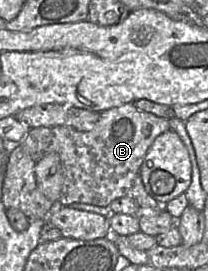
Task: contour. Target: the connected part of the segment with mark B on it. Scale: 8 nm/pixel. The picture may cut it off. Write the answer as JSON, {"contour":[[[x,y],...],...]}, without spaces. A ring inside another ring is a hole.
{"contour":[[[127,103],[101,112],[99,120],[90,131],[79,132],[64,126],[30,128],[18,145],[21,145],[36,163],[49,153],[59,154],[64,180],[57,205],[70,206],[75,203],[85,203],[108,207],[118,198],[131,196],[133,181],[139,174],[147,151],[154,140],[168,130],[171,130],[169,120],[141,111],[133,103]]]}

